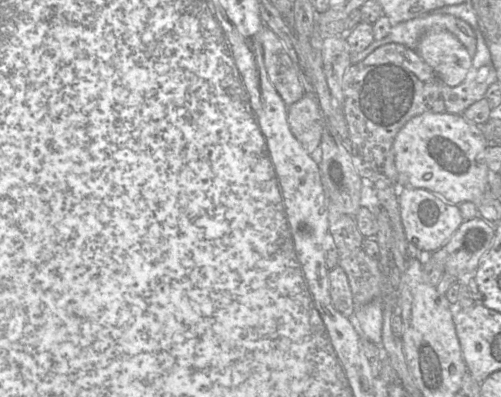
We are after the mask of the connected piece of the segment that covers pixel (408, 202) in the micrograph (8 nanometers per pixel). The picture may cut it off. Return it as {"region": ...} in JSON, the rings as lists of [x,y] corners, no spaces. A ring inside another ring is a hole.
{"region":[[[400,186],[399,205],[404,233],[408,242],[408,255],[416,257],[421,263],[431,253],[440,249],[464,222],[458,205],[447,203],[439,195],[425,188]]]}

